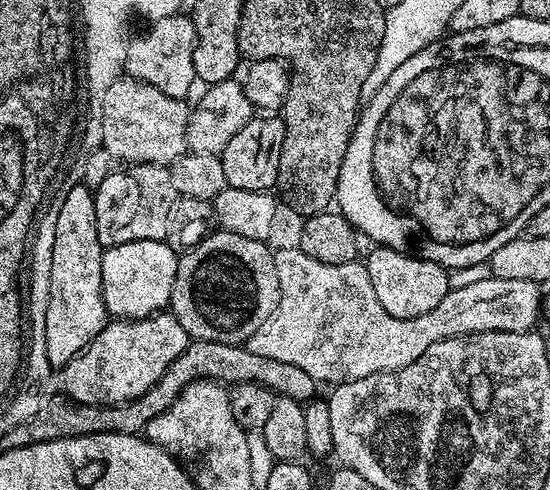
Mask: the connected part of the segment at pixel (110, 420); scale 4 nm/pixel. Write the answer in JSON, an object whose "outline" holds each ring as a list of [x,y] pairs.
{"outline":[[[192,340],[182,352],[182,356],[178,356],[178,360],[174,360],[174,364],[170,364],[170,368],[166,368],[166,372],[162,372],[162,376],[158,376],[158,380],[154,380],[154,384],[150,388],[146,388],[146,392],[142,392],[142,396],[138,396],[134,400],[119,402],[113,406],[95,406],[94,404],[75,402],[70,398],[68,416],[46,416],[46,442],[56,444],[60,438],[77,438],[87,434],[140,434],[147,431],[150,420],[154,420],[154,416],[162,416],[162,412],[166,412],[166,408],[170,408],[170,404],[174,404],[174,400],[178,400],[178,396],[186,387],[192,382],[201,380],[211,380],[221,384],[257,382],[260,386],[270,388],[273,394],[281,398],[292,398],[301,404],[315,399],[317,397],[316,390],[318,390],[318,383],[307,372],[302,372],[302,368],[298,368],[295,364],[282,364],[282,360],[254,356],[254,352],[250,352],[247,345],[244,344],[235,346],[221,342]]]}

